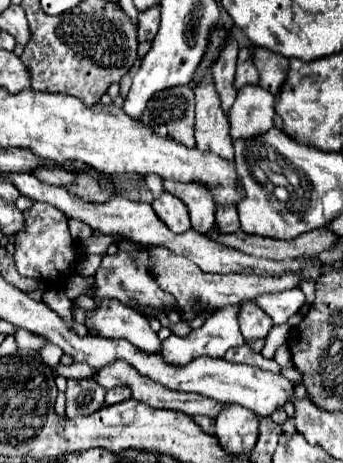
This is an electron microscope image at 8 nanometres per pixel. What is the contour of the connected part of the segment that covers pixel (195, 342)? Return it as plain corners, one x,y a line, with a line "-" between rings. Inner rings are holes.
241,303
215,311
213,315
207,317
207,321
199,329
191,329
191,333
187,337
169,335
161,343
159,355
167,361
167,365
187,365
189,361
193,361
195,357
201,357
201,355
207,355
207,357
223,357
227,349
241,345
241,331
239,331
239,321
237,321
239,309
241,309

